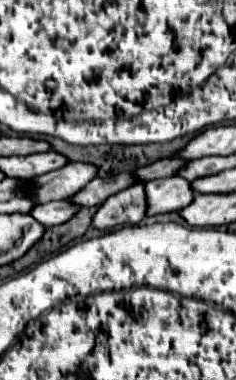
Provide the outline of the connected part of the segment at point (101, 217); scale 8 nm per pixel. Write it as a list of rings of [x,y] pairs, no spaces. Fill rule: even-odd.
[[[135,183],[115,195],[111,195],[95,213],[93,225],[97,229],[119,227],[119,225],[137,225],[147,215],[147,197],[145,185]]]

